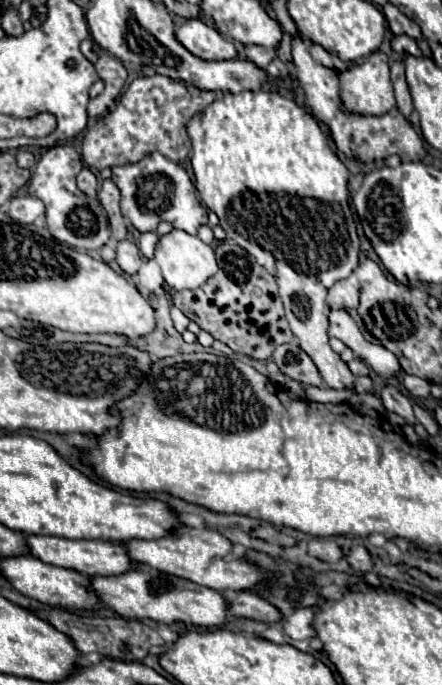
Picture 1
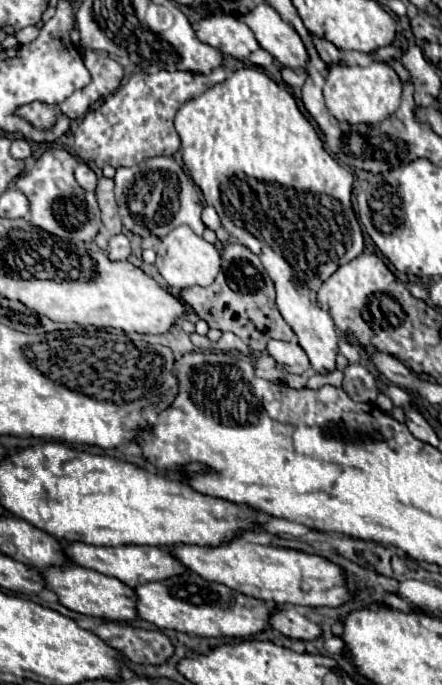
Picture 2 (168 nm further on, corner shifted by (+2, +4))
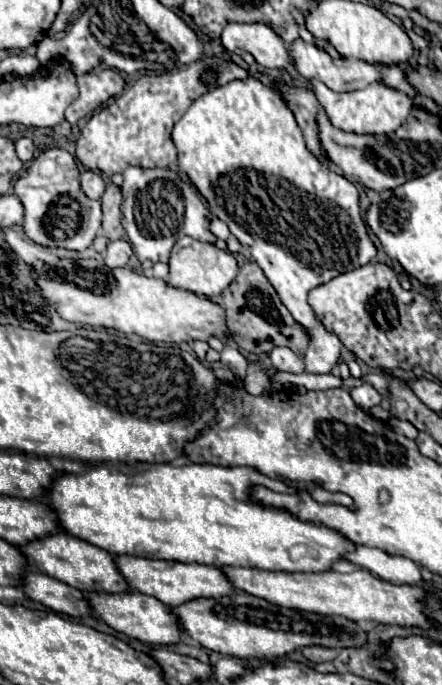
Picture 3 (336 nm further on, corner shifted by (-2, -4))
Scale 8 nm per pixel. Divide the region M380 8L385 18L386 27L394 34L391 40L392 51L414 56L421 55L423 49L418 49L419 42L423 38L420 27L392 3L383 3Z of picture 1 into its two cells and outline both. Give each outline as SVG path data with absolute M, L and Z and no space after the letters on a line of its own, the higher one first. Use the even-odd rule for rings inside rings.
M387 2L383 3L380 8L385 18L386 27L394 35L405 34L418 42L422 41L423 36L420 27L412 19L406 17L398 7Z
M394 35L391 41L392 51L395 51L396 53L408 53L419 56L423 52L423 49L418 49L420 43L417 40L412 39L412 37L408 37L408 35Z

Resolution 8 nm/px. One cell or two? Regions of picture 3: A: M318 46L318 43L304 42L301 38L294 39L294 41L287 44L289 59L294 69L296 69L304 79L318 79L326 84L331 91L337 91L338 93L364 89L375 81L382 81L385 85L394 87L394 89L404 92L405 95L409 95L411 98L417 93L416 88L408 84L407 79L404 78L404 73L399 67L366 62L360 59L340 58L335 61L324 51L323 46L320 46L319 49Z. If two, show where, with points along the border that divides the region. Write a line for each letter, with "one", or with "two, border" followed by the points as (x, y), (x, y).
A: one

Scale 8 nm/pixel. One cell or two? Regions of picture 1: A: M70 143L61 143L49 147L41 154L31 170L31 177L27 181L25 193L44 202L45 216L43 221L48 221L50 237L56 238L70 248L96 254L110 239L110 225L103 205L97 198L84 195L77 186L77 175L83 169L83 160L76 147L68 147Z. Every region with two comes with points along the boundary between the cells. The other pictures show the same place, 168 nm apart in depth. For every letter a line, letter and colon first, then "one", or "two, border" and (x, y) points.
A: one

